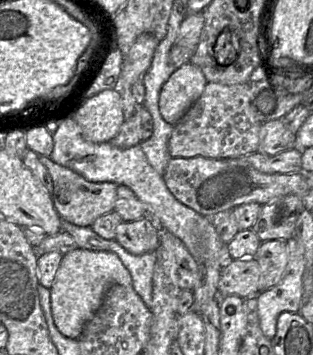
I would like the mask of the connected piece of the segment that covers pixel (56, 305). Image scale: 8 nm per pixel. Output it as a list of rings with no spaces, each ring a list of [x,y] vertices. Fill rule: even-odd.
[[[78,247],[64,254],[50,288],[51,312],[60,333],[68,338],[78,338],[101,306],[107,291],[116,284],[132,286],[132,278],[115,253]]]

